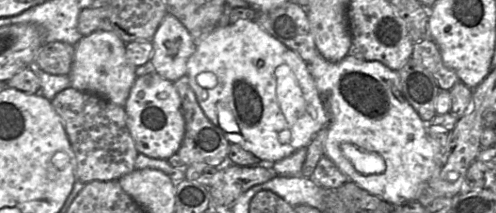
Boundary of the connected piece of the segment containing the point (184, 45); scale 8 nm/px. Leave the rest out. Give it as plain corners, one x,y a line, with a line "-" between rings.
164,16
151,43
150,62
156,73
171,82
187,75
187,63
197,49
197,42
175,16

